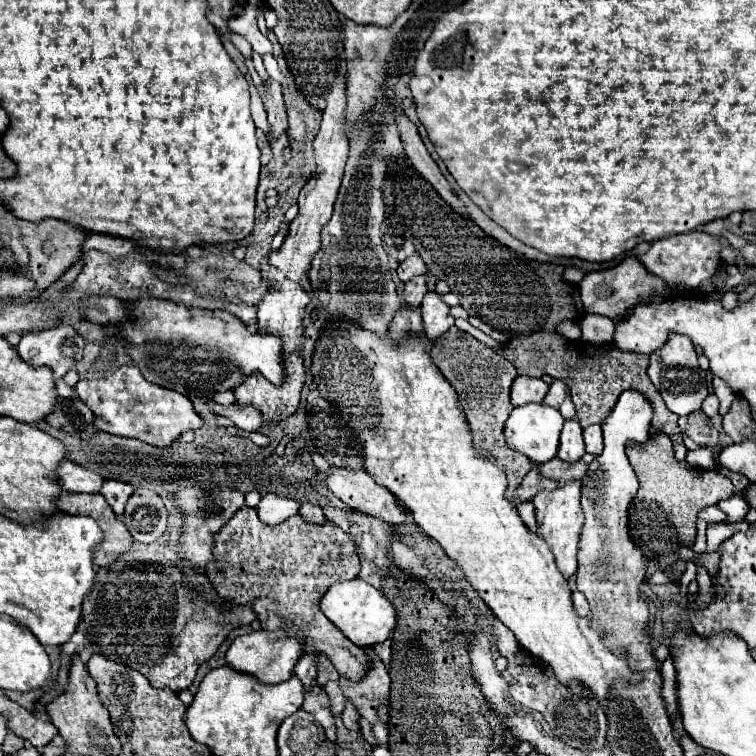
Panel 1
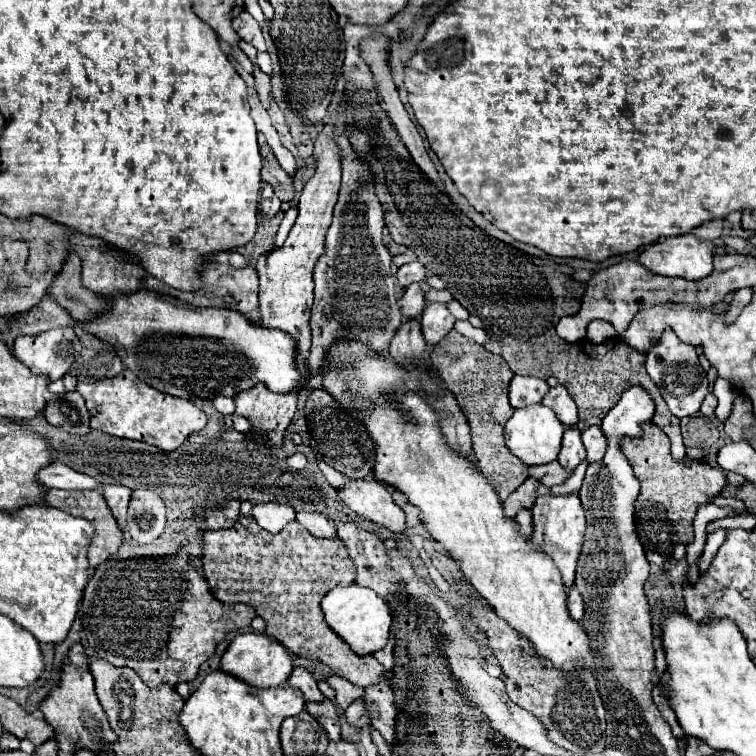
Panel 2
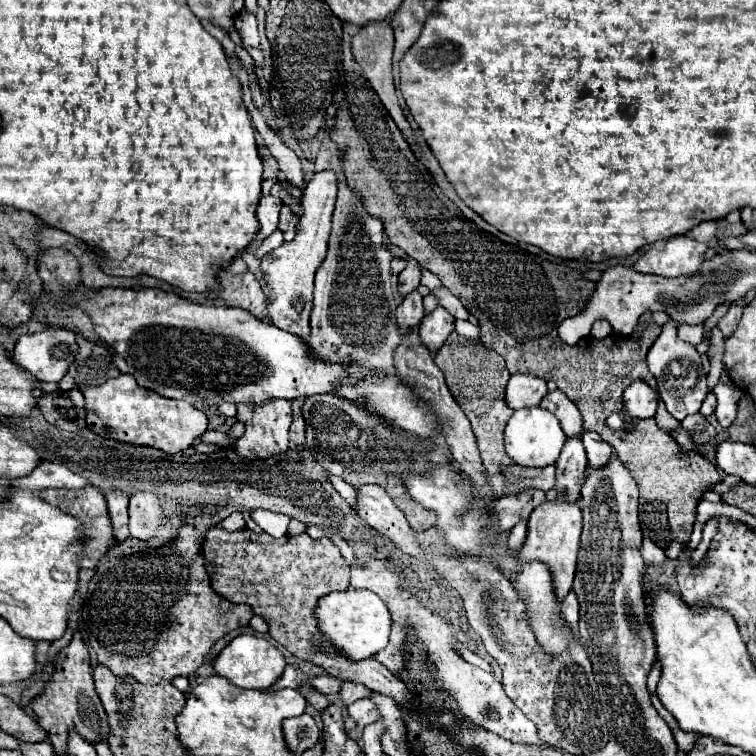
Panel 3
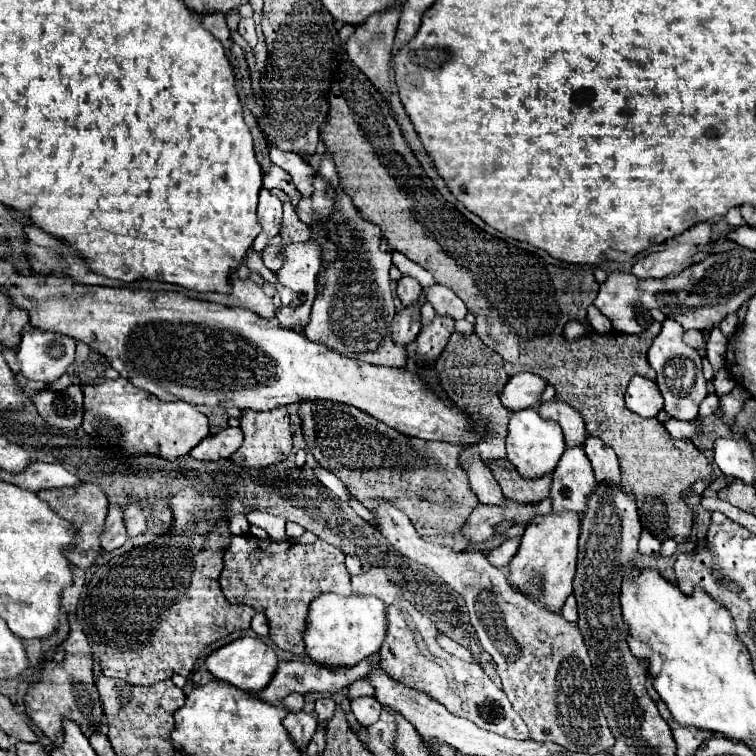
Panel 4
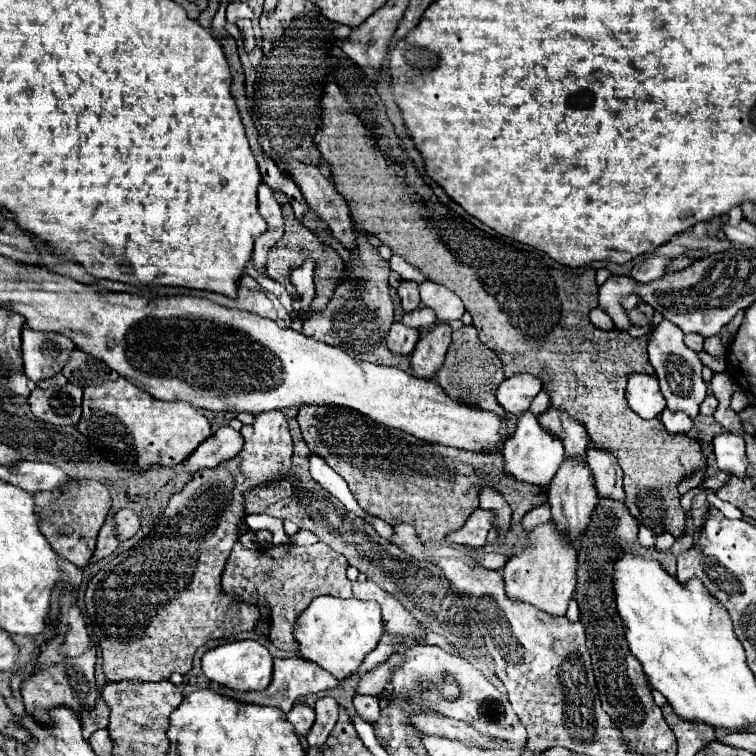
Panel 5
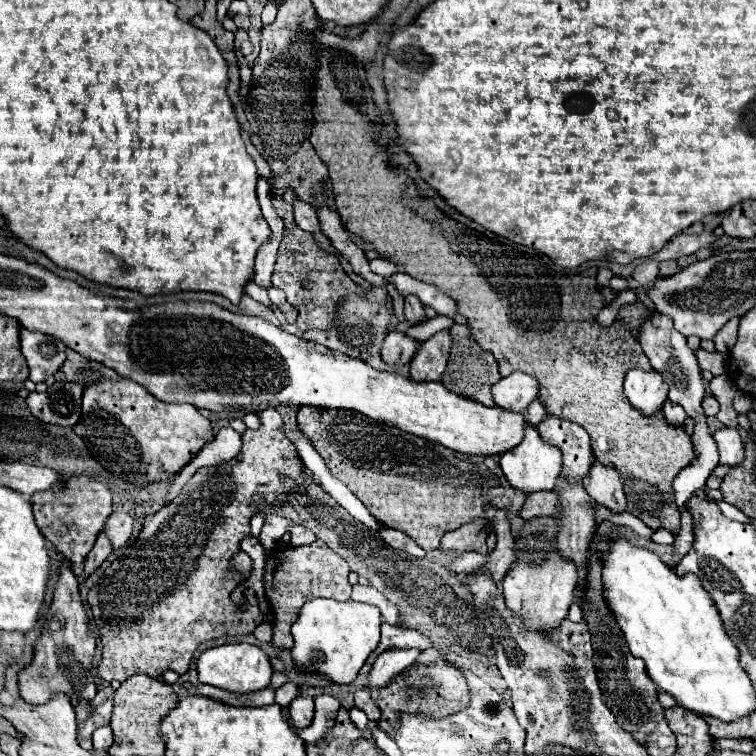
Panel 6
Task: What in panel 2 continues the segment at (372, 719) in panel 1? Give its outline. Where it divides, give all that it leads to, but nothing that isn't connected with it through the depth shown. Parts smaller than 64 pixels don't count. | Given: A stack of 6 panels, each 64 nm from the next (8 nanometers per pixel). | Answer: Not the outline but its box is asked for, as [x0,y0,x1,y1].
[362,680,396,750]

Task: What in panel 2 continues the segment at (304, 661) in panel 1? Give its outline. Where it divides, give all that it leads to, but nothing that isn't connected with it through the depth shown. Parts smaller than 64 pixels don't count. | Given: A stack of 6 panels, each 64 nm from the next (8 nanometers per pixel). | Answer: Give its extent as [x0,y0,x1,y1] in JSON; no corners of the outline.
[288,668,324,702]

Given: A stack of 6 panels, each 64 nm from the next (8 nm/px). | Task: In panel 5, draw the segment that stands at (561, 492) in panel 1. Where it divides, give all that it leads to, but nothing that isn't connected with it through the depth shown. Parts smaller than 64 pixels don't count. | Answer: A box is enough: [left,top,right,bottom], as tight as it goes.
[502,522,578,616]

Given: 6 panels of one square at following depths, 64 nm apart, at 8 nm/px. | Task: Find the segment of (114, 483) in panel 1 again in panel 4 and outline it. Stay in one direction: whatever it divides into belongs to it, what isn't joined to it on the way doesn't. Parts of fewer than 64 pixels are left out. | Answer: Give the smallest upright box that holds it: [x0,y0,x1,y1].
[102,504,126,552]

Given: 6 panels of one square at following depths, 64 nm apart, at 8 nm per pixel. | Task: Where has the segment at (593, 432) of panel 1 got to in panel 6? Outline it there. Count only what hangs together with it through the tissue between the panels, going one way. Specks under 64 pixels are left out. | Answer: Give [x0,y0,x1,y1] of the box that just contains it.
[586,460,626,514]

